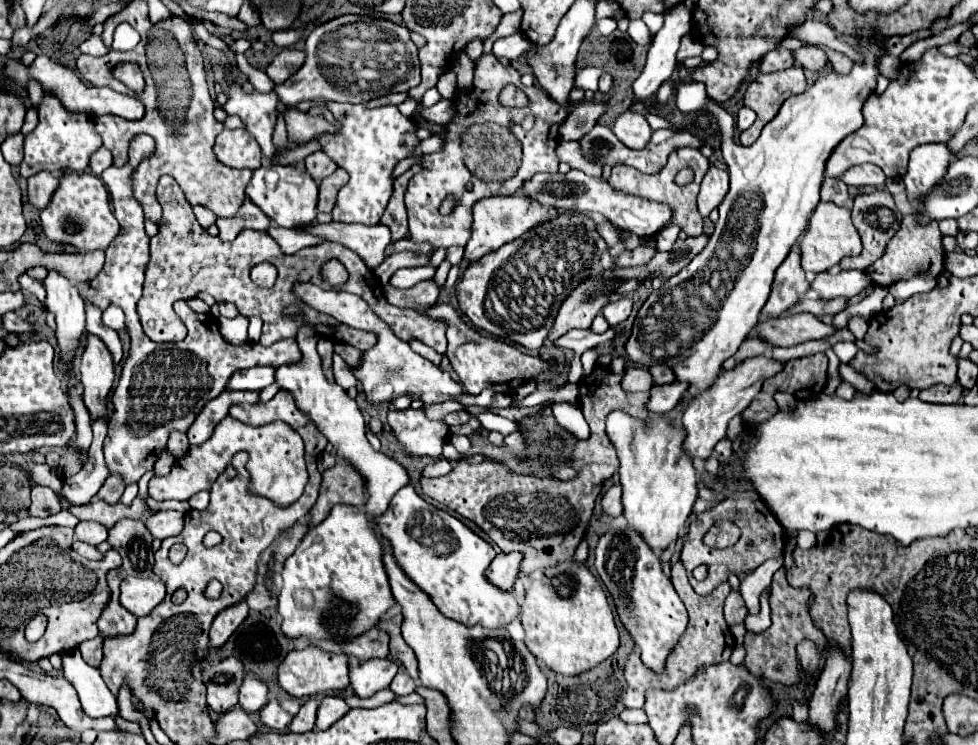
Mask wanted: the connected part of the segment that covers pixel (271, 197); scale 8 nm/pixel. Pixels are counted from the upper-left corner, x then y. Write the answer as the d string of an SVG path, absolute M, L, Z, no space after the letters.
M275 164L273 168L279 174L279 182L275 188L267 188L263 174L267 172L265 168L259 168L253 172L249 184L247 184L247 198L259 206L265 216L269 216L269 220L273 220L277 226L283 228L305 228L305 226L313 226L315 224L315 216L317 216L317 184L313 182L313 178L307 172L301 172L293 166L281 166Z

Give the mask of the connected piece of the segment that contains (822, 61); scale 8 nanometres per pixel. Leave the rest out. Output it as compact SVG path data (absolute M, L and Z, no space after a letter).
M817 46L799 48L793 54L795 54L795 64L801 66L801 68L805 68L807 72L819 72L821 74L823 70L827 70L829 60L827 60L825 52L821 48L817 48Z

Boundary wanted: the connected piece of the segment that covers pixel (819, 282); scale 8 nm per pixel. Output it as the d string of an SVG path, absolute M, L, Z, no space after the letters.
M843 270L843 272L821 272L811 284L813 290L819 292L823 300L833 300L837 296L859 296L865 288L873 286L871 280L859 270Z

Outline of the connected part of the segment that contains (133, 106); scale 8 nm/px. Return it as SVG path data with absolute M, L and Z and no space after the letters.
M37 56L33 66L27 68L23 66L21 62L7 62L7 68L5 68L5 74L17 84L17 86L27 86L27 82L31 78L39 80L43 90L45 92L51 92L55 94L63 106L69 110L69 112L87 112L91 116L101 116L101 114L115 114L115 116L121 116L121 118L127 118L127 120L141 120L143 114L145 114L145 108L143 104L135 98L135 96L123 96L111 88L95 88L95 86L89 86L85 84L73 70L53 62L51 58L47 56Z

